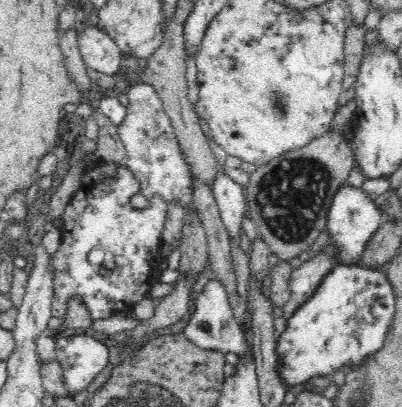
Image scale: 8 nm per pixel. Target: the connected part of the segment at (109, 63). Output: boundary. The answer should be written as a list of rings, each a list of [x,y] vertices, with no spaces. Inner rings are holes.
[[[100,26],[86,28],[78,34],[78,50],[86,64],[86,68],[100,72],[102,76],[114,76],[122,72],[122,48],[114,42],[114,38],[108,36],[106,30]]]

